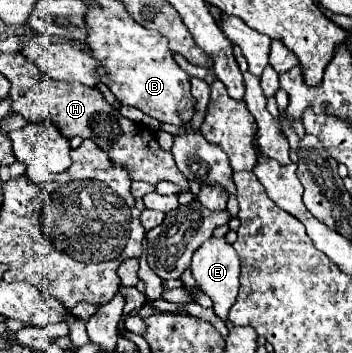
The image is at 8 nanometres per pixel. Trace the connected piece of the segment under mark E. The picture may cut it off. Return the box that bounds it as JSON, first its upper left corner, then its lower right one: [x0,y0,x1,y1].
[192,237,240,321]

